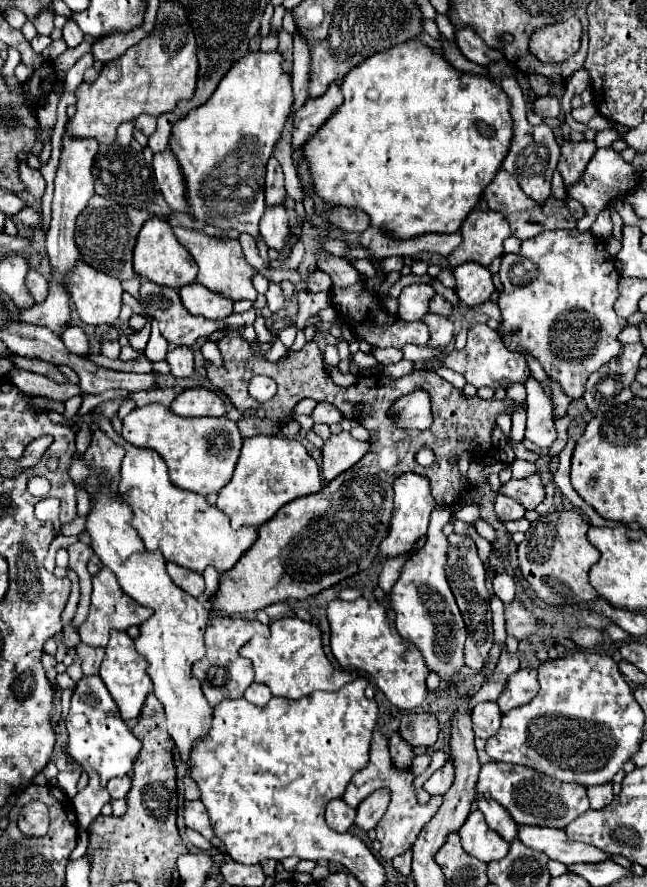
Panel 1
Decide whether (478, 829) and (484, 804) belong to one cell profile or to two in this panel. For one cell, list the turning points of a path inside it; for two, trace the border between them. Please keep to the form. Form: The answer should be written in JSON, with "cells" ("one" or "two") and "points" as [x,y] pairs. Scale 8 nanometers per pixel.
{"cells":"two","points":[[475,807],[479,808],[482,814],[485,815],[489,827],[510,844]]}

